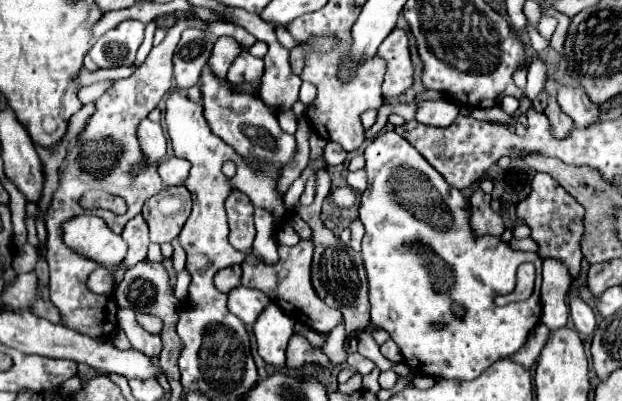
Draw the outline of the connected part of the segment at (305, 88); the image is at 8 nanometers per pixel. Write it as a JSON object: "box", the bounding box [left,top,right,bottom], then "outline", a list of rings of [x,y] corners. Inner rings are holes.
{"box":[299,82,317,106],"outline":[[[303,82],[299,91],[299,100],[306,106],[310,105],[317,95],[315,86],[308,82]]]}

